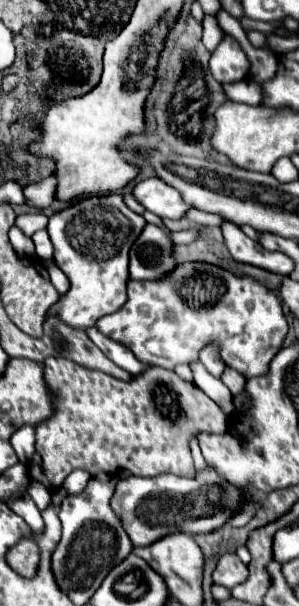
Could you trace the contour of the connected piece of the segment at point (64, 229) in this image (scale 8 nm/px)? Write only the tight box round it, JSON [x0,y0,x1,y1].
[47,195,145,329]

